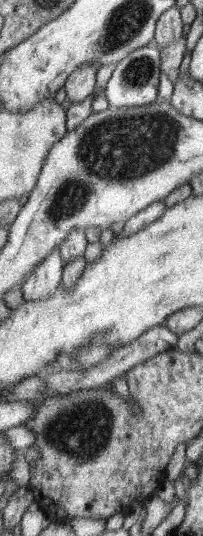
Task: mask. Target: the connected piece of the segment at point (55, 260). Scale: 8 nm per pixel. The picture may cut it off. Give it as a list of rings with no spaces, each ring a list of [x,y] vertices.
[[[56,248],[40,265],[24,280],[21,291],[26,300],[43,300],[49,298],[62,282],[64,262],[60,251]]]

